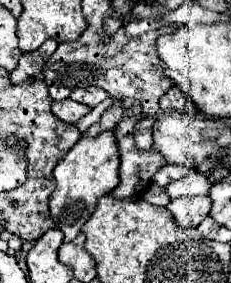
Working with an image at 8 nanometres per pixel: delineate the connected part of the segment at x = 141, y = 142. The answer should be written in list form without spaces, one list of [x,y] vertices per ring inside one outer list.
[[[146,117],[134,125],[134,141],[138,149],[150,149],[152,147],[152,117]]]

